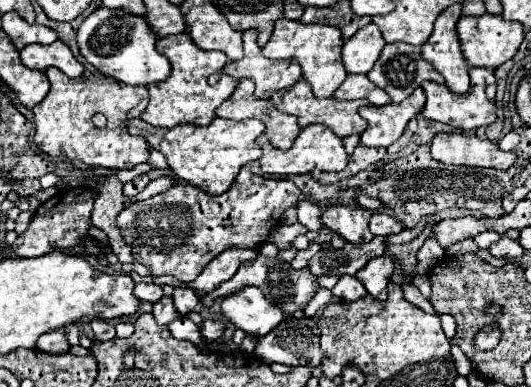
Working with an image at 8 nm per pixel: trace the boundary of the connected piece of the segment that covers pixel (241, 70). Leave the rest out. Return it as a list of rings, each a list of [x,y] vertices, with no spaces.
[[[246,30],[244,32],[244,58],[238,62],[228,62],[222,72],[212,74],[208,78],[210,85],[216,84],[221,74],[228,74],[234,80],[250,78],[256,84],[254,96],[256,98],[270,98],[274,92],[294,86],[302,78],[302,68],[294,58],[290,60],[270,60],[264,58],[262,48],[256,42],[258,32]]]

